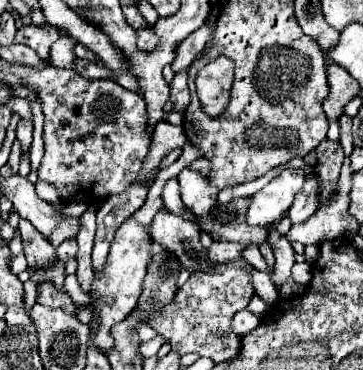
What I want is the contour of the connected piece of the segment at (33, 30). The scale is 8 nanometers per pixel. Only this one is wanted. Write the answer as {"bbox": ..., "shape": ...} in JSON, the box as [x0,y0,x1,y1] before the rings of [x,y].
{"bbox":[16,24,60,60],"shape":[[[28,24],[28,26],[18,28],[16,42],[30,46],[42,60],[46,60],[48,52],[50,52],[50,46],[54,44],[54,40],[58,40],[58,36],[60,36],[60,28],[56,28],[56,26]]]}

